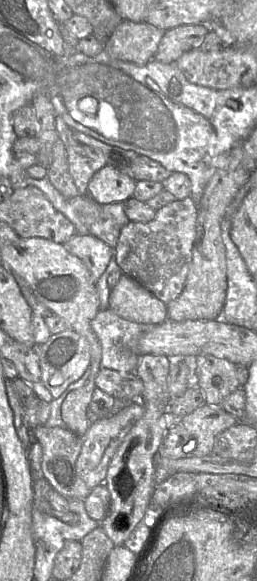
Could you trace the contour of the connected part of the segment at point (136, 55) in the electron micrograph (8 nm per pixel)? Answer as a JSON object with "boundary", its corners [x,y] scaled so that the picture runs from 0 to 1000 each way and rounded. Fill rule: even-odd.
{"boundary":[[[475,34],[405,72],[424,96],[556,112],[599,100],[642,52],[568,38]]]}

